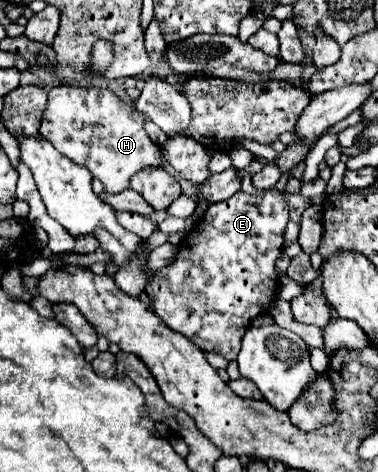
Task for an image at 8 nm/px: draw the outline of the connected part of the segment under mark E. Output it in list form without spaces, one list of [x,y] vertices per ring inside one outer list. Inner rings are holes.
[[[270,190],[262,196],[250,196],[250,194],[244,194],[244,192],[238,192],[236,196],[232,196],[230,200],[224,200],[224,202],[218,202],[218,204],[210,204],[210,208],[204,212],[202,220],[188,232],[188,236],[182,238],[180,242],[180,248],[178,248],[178,254],[176,254],[176,260],[162,268],[160,270],[160,278],[152,282],[152,286],[148,286],[148,294],[154,298],[154,312],[176,332],[184,334],[188,340],[192,340],[196,346],[204,348],[204,350],[214,350],[214,352],[220,352],[222,356],[226,356],[228,360],[236,360],[238,352],[240,352],[240,340],[246,332],[246,328],[250,326],[250,320],[258,314],[266,314],[276,298],[276,286],[278,286],[278,276],[276,276],[276,270],[274,270],[274,262],[276,258],[282,254],[282,246],[284,246],[284,228],[288,224],[288,202],[284,200],[284,194],[282,192],[276,192],[276,190]],[[250,198],[260,198],[260,202],[250,202]],[[180,308],[188,312],[188,316],[180,316]]]

